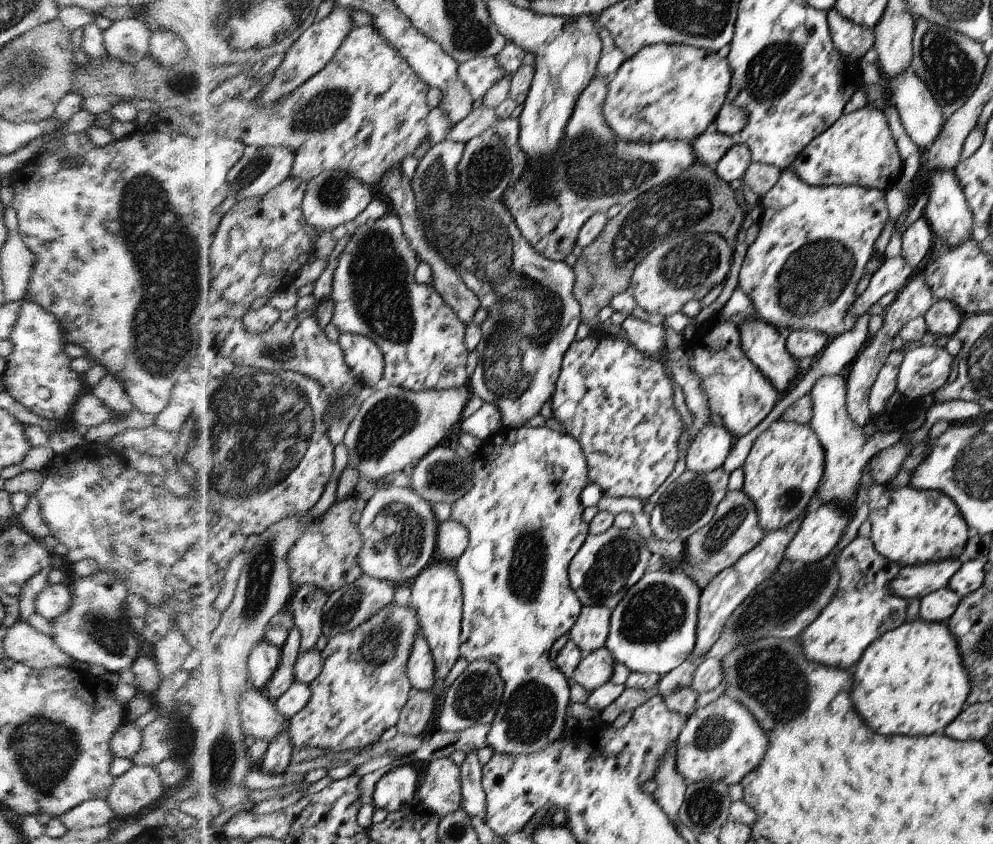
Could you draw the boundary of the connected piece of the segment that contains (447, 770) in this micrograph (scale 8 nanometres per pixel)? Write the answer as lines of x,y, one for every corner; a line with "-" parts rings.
450,757
429,763
418,801
439,814
442,820
461,808
461,770

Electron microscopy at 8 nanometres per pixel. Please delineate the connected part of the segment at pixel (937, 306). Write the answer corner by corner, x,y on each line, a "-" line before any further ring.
936,300
923,316
927,324
927,332
935,334
936,338
946,338
955,334
963,321
964,313
948,301

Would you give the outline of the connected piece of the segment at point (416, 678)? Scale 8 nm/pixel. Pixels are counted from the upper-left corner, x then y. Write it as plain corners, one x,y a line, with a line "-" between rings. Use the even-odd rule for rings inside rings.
426,635
417,638
413,653
408,661
408,676
415,692
432,691
437,683
435,654

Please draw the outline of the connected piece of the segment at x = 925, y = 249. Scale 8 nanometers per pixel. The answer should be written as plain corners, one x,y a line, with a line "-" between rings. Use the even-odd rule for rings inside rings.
921,216
902,233
901,255
904,260
916,270
916,266
921,266
932,252
934,242
934,232
929,222

